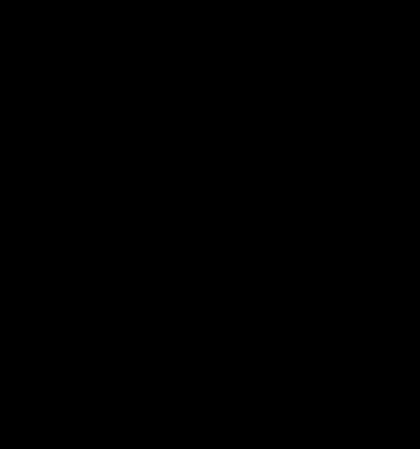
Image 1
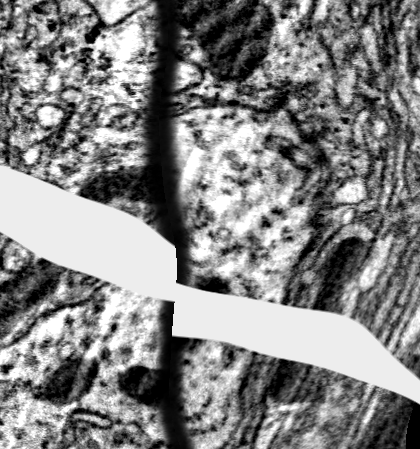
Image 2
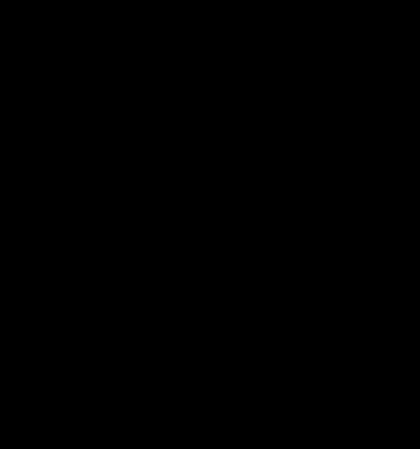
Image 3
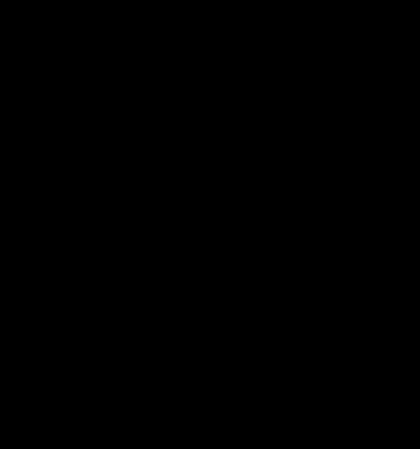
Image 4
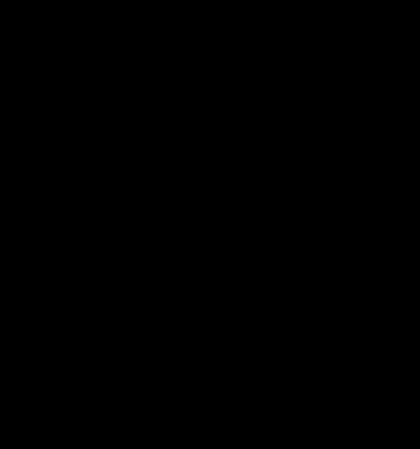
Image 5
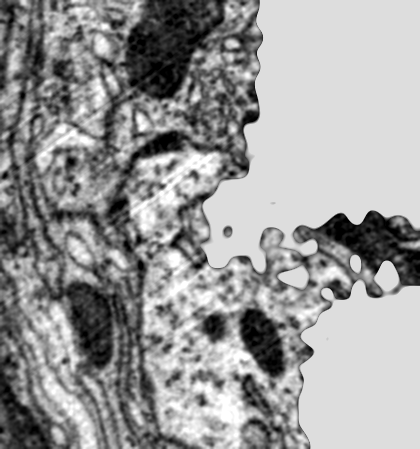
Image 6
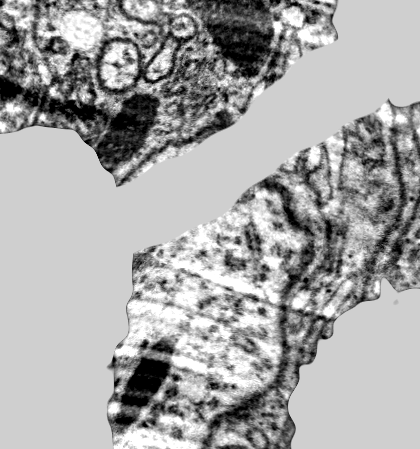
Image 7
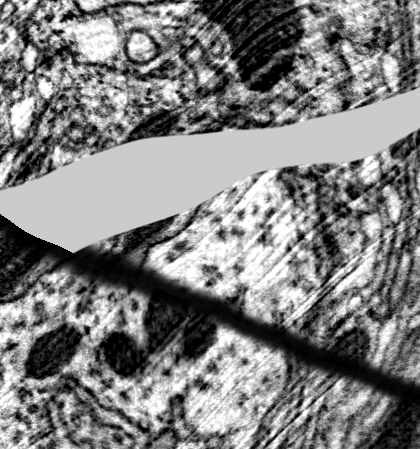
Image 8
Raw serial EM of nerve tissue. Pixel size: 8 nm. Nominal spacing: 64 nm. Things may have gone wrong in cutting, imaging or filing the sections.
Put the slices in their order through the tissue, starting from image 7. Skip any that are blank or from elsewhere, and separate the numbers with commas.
7, 6, 8, 2

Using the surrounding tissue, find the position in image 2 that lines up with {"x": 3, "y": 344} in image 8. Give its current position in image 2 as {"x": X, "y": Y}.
{"x": 12, "y": 377}

